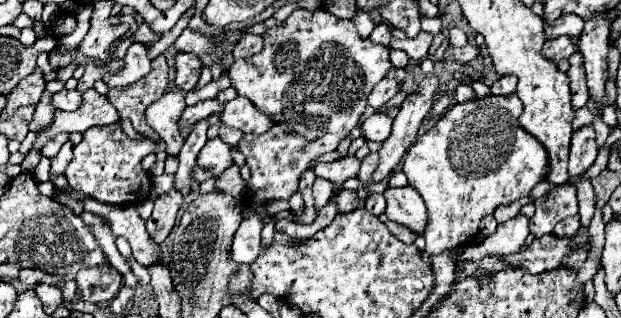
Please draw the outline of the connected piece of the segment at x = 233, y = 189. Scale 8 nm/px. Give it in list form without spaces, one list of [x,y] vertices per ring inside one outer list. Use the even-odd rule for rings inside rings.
[[[234,163],[232,167],[228,167],[218,179],[216,179],[216,187],[228,195],[234,195],[236,199],[242,197],[246,181],[240,177],[240,167]]]

